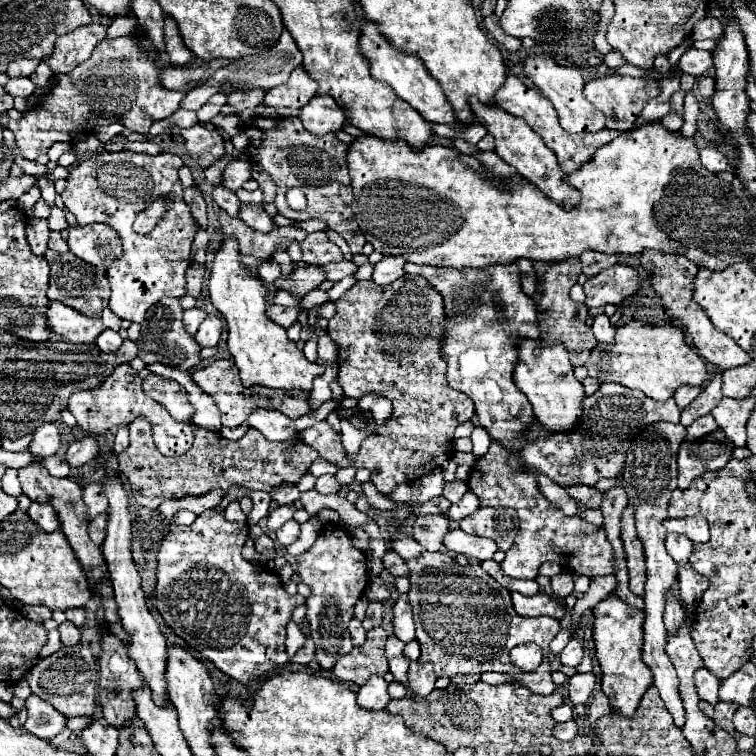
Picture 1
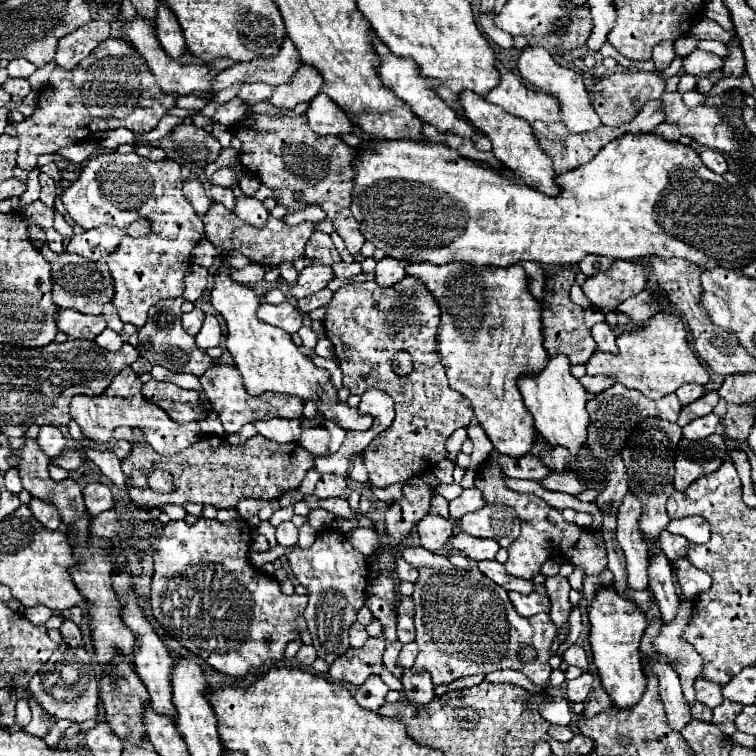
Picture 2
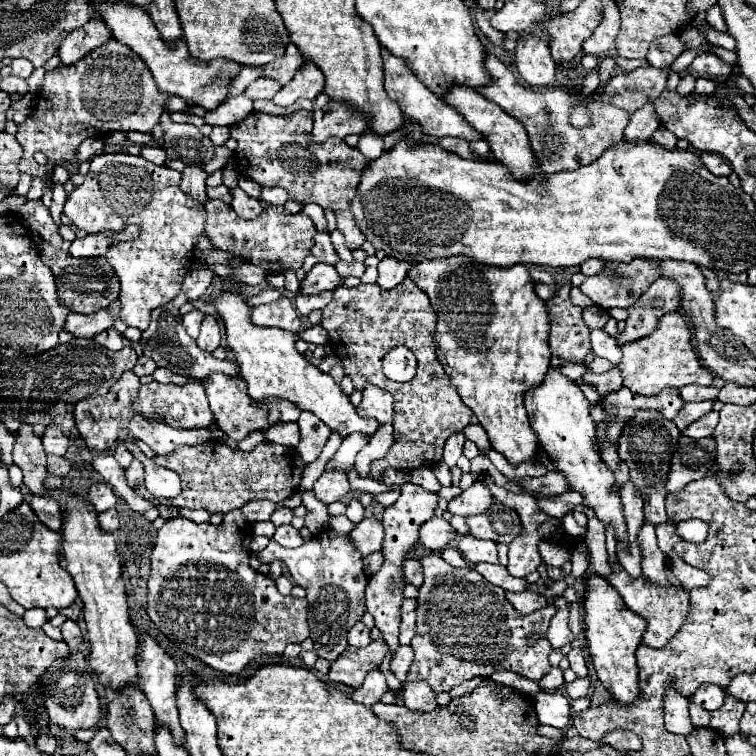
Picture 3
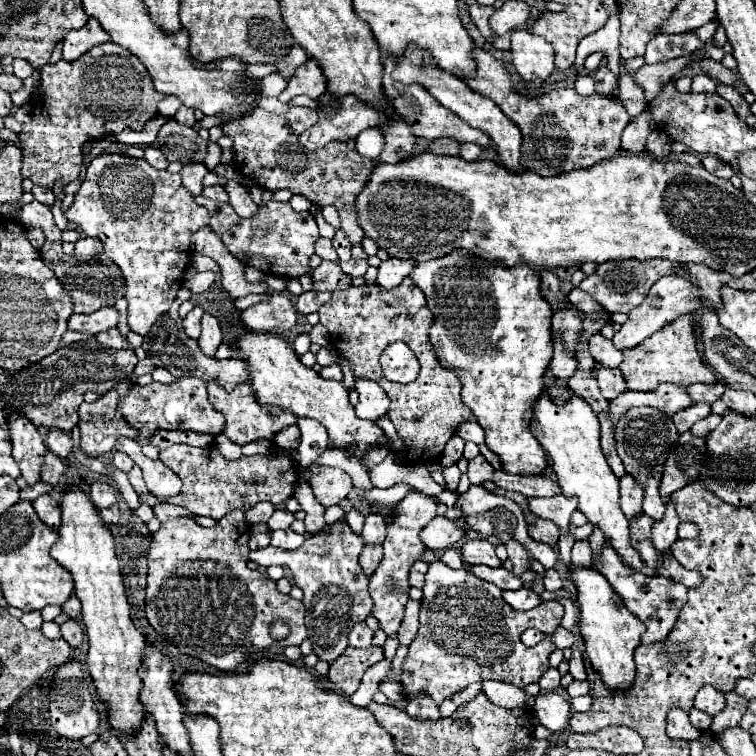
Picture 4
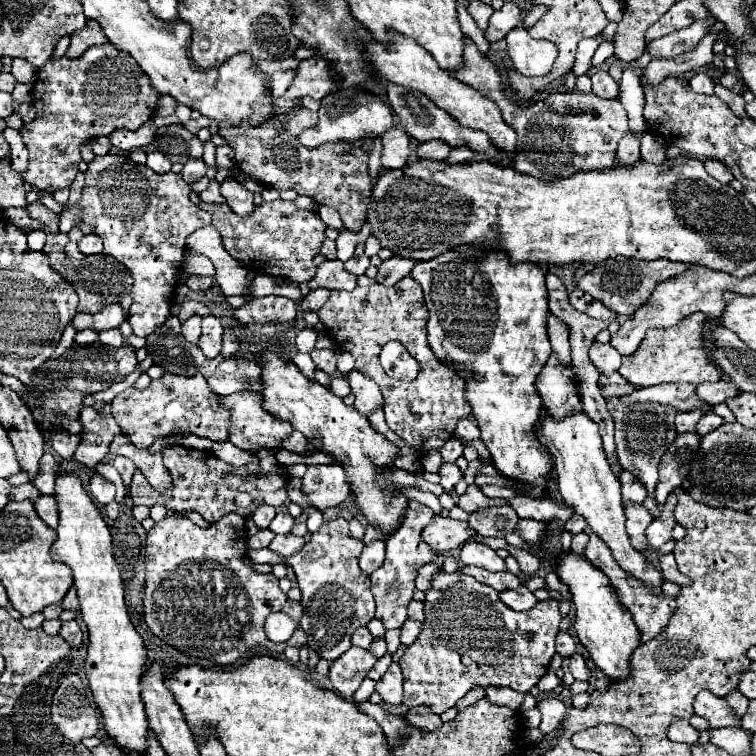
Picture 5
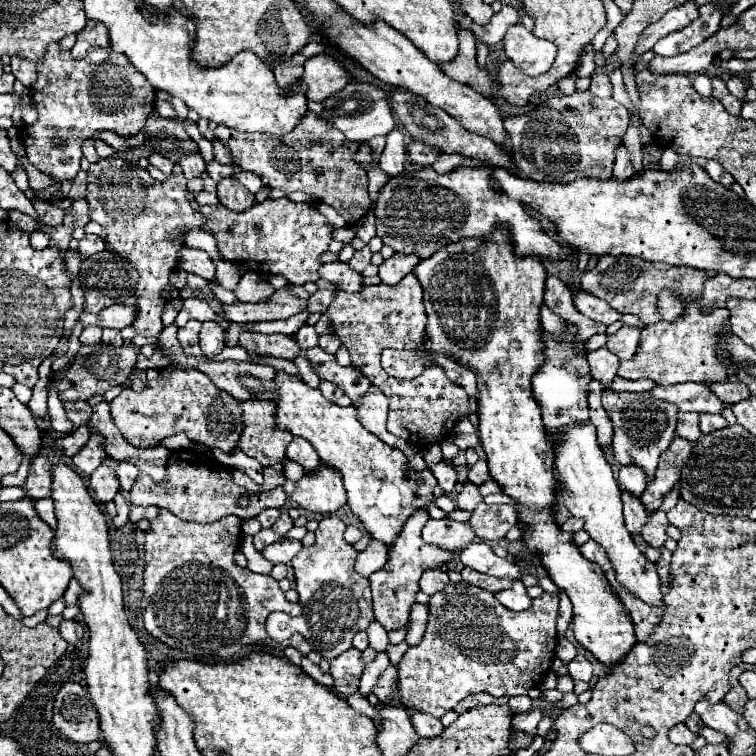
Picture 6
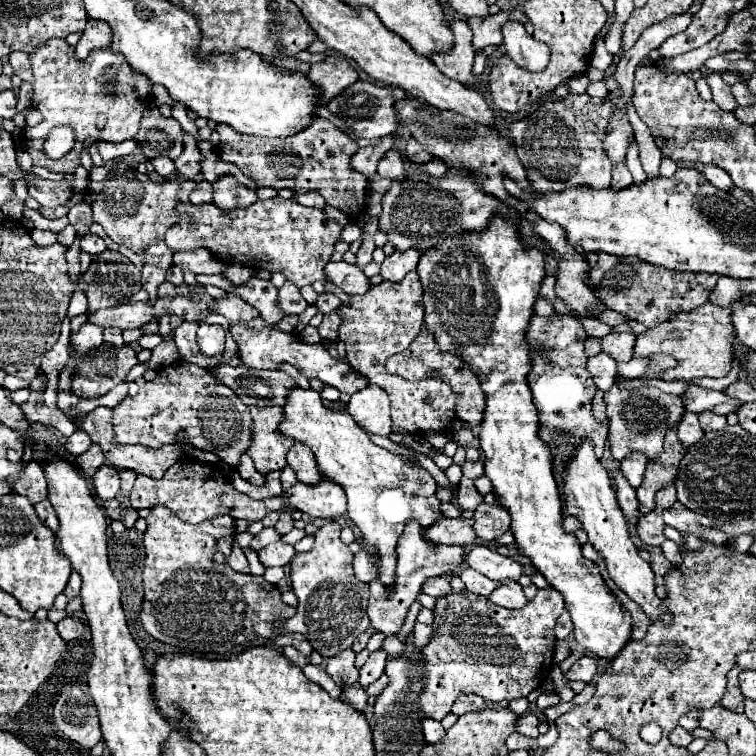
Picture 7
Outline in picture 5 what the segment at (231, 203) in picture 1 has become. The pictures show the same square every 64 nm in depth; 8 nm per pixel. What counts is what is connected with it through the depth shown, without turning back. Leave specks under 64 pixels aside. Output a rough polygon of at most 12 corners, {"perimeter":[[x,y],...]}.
{"perimeter":[[210,180],[210,186],[200,192],[200,200],[208,204],[222,204],[220,184]]}

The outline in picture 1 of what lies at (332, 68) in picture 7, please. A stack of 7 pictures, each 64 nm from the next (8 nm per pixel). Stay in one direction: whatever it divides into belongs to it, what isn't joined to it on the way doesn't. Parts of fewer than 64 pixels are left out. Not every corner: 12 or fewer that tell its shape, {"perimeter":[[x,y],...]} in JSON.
{"perimeter":[[300,66],[268,90],[264,106],[302,108],[318,84]]}

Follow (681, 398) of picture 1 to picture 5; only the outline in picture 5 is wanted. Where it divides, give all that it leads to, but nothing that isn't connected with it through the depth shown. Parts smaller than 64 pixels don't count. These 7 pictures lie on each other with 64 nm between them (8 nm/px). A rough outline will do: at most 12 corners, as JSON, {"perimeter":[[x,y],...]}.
{"perimeter":[[704,382],[698,396],[708,404],[722,404],[738,396],[742,390],[736,384]]}

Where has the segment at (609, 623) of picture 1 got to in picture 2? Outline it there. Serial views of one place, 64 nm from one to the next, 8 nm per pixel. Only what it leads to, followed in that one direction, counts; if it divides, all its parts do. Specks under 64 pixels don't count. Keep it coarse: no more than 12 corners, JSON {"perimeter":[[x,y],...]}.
{"perimeter":[[614,586],[588,604],[592,660],[614,706],[646,690],[646,616]]}

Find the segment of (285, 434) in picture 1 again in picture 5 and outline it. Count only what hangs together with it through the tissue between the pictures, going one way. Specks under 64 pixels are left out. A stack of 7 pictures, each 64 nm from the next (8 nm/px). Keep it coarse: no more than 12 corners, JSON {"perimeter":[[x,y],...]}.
{"perimeter":[[302,432],[284,440],[288,452],[308,456],[308,440]]}

